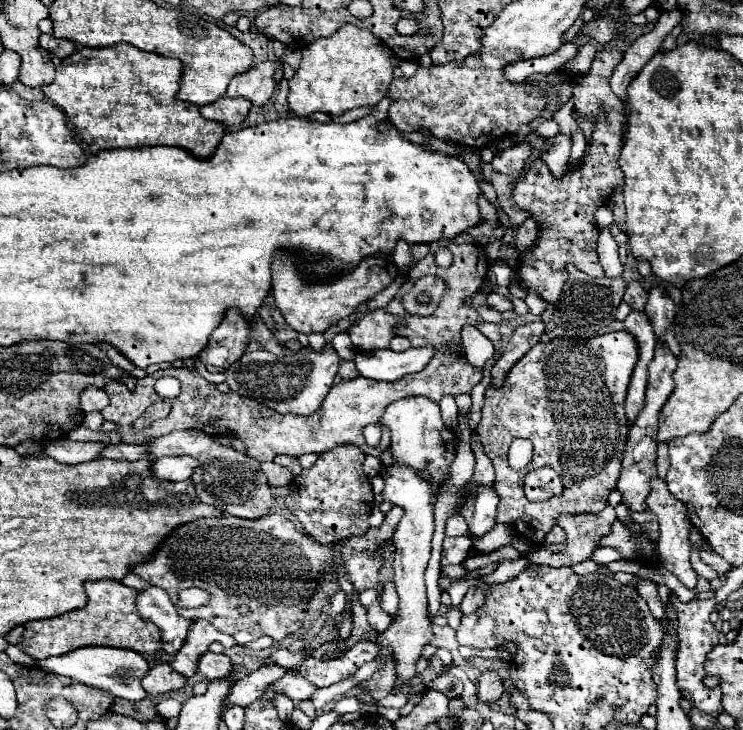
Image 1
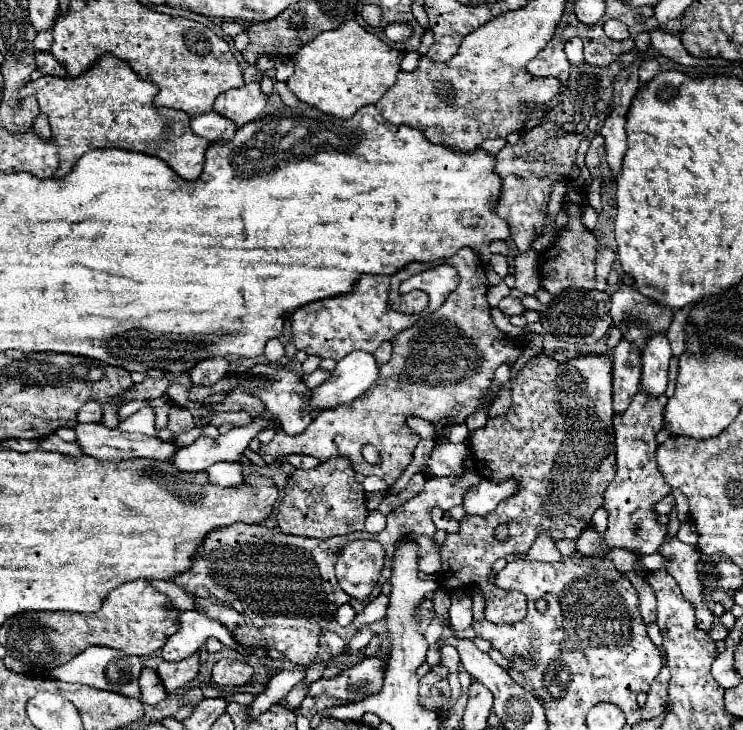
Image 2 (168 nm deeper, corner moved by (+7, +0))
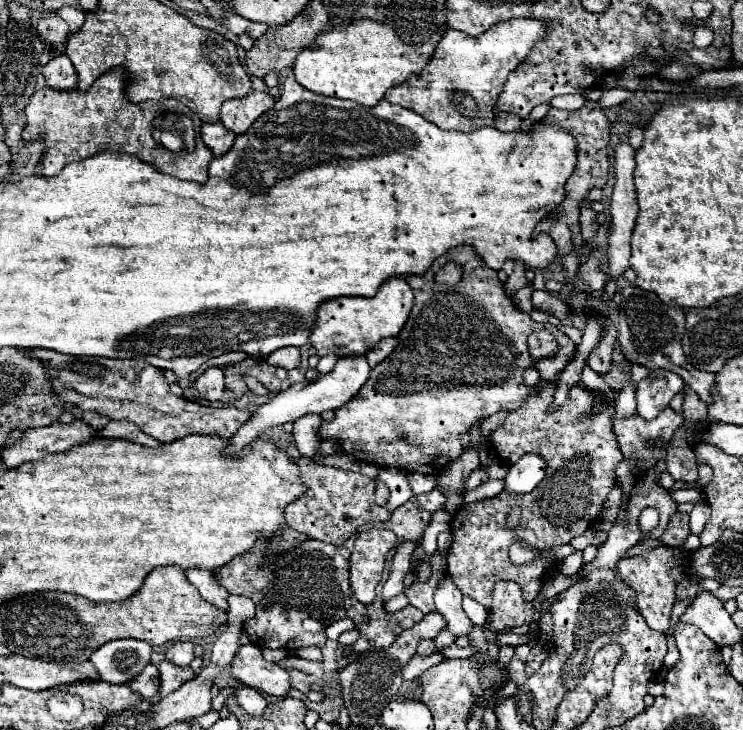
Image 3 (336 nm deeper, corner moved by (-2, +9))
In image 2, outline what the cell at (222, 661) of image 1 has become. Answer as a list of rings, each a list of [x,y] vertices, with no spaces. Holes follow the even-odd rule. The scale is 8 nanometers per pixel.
[[[219,659],[211,669],[211,681],[219,687],[241,687],[247,685],[253,675],[253,669],[243,661]]]

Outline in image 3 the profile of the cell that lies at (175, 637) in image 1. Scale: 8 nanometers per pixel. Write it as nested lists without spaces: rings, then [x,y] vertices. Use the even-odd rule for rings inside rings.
[[[174,642],[166,648],[166,660],[172,662],[178,668],[186,668],[190,666],[190,662],[194,660],[194,644],[190,642]]]

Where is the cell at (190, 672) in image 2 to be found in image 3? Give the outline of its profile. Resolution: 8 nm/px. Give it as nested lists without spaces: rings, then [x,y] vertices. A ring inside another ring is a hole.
[[[168,660],[158,664],[158,672],[160,672],[160,690],[158,690],[158,694],[162,698],[168,696],[170,692],[178,690],[184,682],[188,682],[196,676],[192,668],[174,668]]]

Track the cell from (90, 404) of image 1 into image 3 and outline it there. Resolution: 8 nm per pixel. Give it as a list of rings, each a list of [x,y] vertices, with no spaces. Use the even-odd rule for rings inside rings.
[[[84,412],[84,418],[82,418],[90,428],[94,428],[94,430],[102,430],[110,420],[106,418],[106,416],[102,416],[102,414],[98,414],[98,412]]]

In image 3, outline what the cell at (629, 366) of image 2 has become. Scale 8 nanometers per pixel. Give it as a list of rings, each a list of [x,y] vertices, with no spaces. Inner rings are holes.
[[[628,382],[624,386],[624,390],[620,390],[614,418],[618,418],[618,420],[620,418],[630,418],[634,412],[636,412],[636,384]]]

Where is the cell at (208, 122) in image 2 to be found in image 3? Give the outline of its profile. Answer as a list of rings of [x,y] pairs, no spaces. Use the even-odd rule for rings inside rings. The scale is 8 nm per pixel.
[[[218,122],[218,124],[202,124],[200,138],[214,156],[222,156],[232,148],[236,136],[230,130],[222,128],[222,124]]]

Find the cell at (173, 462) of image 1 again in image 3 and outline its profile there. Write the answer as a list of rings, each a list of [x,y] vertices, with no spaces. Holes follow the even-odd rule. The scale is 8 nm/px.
[[[364,356],[340,358],[338,364],[336,364],[336,368],[330,374],[318,376],[312,382],[304,380],[300,384],[292,384],[288,390],[278,392],[268,404],[260,406],[250,416],[250,420],[240,428],[240,432],[236,432],[230,438],[230,446],[226,448],[226,452],[238,452],[238,450],[242,450],[246,444],[250,444],[250,440],[256,440],[258,434],[264,432],[270,426],[282,426],[286,422],[294,422],[294,420],[306,416],[306,414],[322,414],[326,410],[336,410],[336,408],[344,406],[346,402],[350,402],[358,394],[358,390],[366,384],[368,376],[370,376],[370,366],[368,366],[368,362],[366,362]]]

